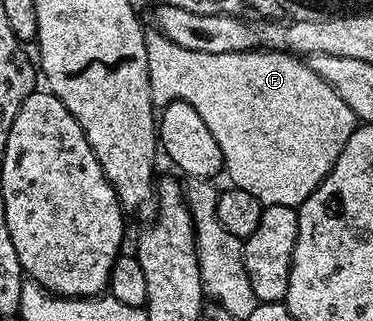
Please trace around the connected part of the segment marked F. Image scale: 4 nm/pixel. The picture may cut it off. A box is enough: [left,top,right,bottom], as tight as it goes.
[146,29,356,209]

